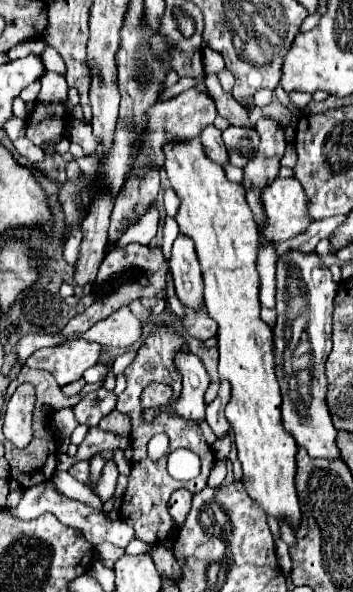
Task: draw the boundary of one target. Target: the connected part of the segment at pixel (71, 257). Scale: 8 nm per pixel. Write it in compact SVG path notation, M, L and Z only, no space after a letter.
M76 225L76 229L72 229L74 233L72 233L72 237L68 239L68 243L64 245L64 261L68 263L68 265L76 265L78 263L78 257L80 257L80 241L82 241L82 231L80 231L80 227Z

